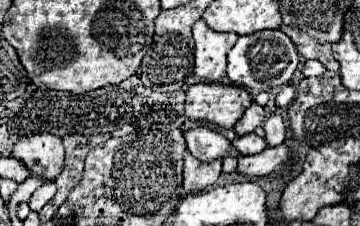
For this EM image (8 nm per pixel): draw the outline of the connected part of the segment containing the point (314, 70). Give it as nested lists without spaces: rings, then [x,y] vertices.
[[[305,60],[303,62],[303,76],[321,76],[327,68],[319,60]]]

